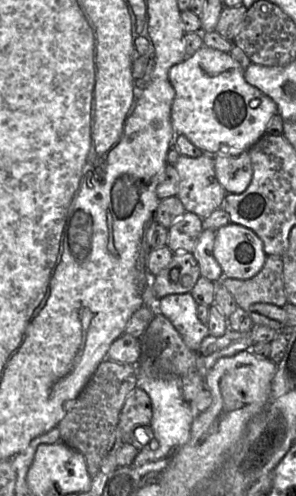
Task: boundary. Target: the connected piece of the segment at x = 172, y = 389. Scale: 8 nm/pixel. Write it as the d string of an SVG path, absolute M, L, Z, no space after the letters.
M138 375L137 386L143 389L151 399L152 420L150 426L154 433L154 438L140 450L131 464L142 477L151 472L164 470L177 451L190 438L191 427L196 413L183 398L180 379L154 379Z

